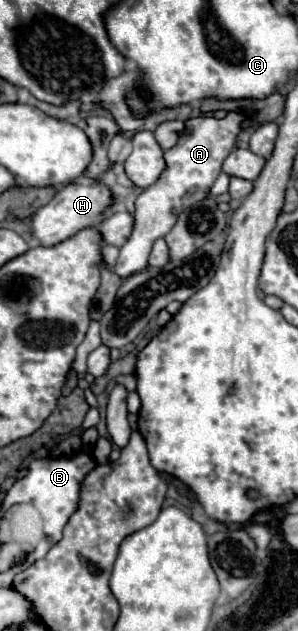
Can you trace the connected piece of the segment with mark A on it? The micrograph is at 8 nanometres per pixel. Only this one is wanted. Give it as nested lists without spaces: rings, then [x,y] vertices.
[[[228,111],[226,117],[190,117],[184,121],[186,129],[180,137],[180,143],[176,147],[168,149],[164,153],[164,175],[150,187],[146,187],[138,199],[136,199],[136,211],[134,211],[134,229],[128,241],[120,247],[120,255],[116,261],[116,275],[122,279],[142,271],[148,265],[148,255],[152,251],[152,243],[160,237],[164,237],[176,223],[178,213],[192,207],[192,203],[198,203],[200,199],[206,199],[210,195],[210,187],[218,179],[222,171],[222,161],[228,157],[228,153],[234,149],[234,143],[238,139],[238,133],[242,131],[242,123],[246,119],[252,119],[254,113],[244,111]]]

